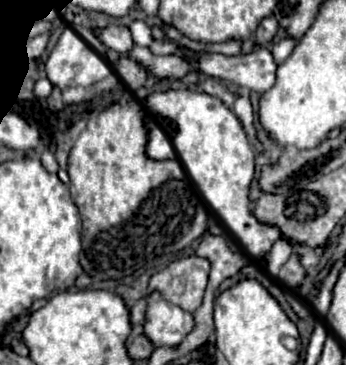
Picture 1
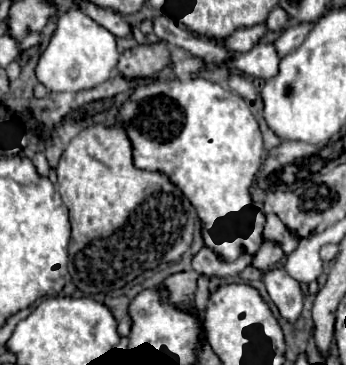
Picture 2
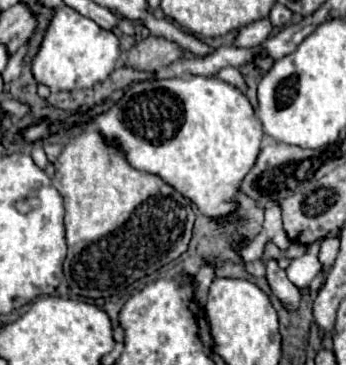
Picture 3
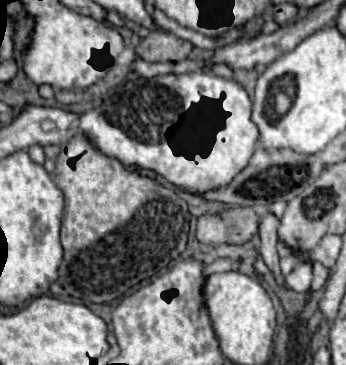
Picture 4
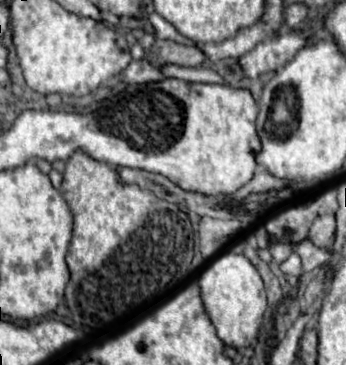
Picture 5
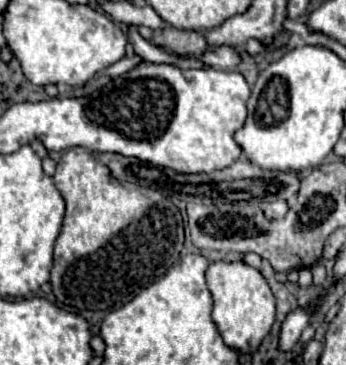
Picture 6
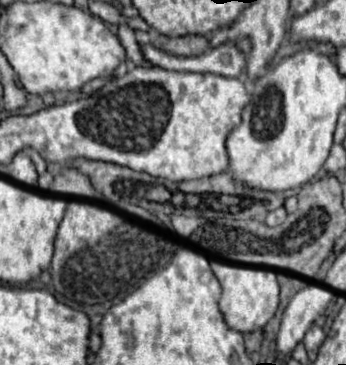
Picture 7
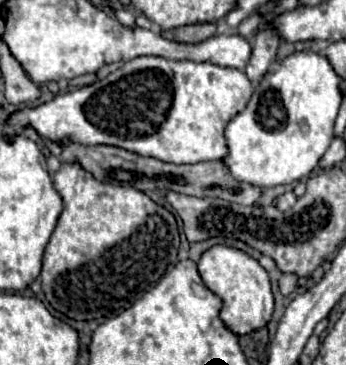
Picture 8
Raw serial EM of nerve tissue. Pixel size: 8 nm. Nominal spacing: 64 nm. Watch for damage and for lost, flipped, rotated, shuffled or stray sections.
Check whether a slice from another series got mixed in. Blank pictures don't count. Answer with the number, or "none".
none

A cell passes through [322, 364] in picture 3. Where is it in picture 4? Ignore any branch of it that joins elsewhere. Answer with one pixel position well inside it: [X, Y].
[322, 364]

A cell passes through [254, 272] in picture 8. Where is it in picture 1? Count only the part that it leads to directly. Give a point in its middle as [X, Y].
[250, 327]

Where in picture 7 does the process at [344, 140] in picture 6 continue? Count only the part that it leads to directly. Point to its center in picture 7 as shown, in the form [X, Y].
[338, 159]

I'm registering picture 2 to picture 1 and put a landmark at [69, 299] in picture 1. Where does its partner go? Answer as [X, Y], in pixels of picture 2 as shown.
[63, 305]

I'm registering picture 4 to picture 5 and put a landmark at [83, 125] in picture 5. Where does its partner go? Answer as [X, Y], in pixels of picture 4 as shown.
[78, 116]

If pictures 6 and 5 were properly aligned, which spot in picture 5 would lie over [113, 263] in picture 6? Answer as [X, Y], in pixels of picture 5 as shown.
[123, 281]

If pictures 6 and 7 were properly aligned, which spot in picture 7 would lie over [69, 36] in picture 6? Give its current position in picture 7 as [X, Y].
[65, 45]

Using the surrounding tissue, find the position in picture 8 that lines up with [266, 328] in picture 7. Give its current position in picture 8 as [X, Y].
[262, 337]

